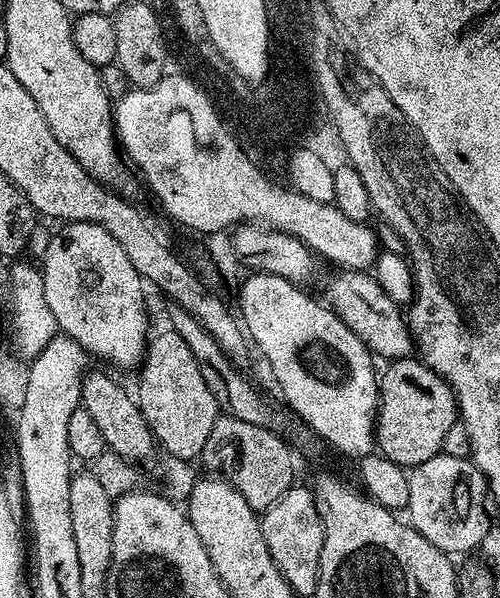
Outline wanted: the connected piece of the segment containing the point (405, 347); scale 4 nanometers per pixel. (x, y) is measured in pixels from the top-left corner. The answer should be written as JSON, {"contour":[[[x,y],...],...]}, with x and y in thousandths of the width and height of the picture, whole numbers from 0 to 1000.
{"contour":[[[680,453],[674,458],[656,477],[656,498],[652,498],[664,522],[688,535],[692,547],[700,547],[708,560],[724,567],[736,589],[754,599],[798,600],[818,595],[828,579],[824,564],[816,559],[810,525],[802,512],[790,510],[780,493],[772,493],[764,480],[756,480],[750,462],[728,453]]]}

